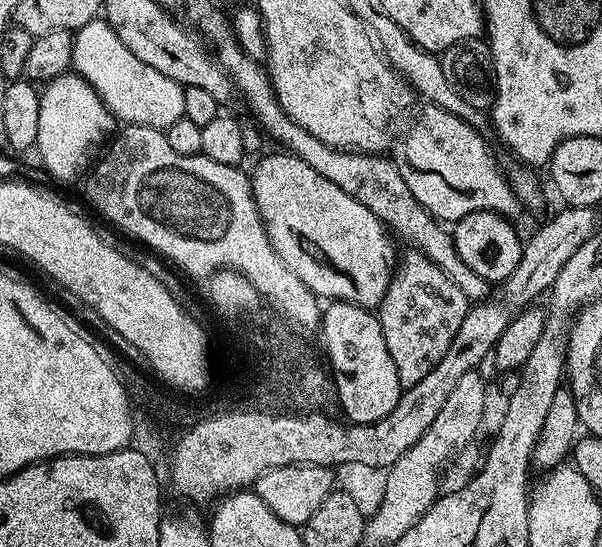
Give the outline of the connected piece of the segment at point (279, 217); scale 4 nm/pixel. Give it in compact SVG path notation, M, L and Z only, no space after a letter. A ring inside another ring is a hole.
M288 153L267 155L268 154L265 154L263 156L265 159L257 165L256 172L254 170L251 172L250 178L252 181L252 196L256 202L256 208L262 217L264 228L270 237L270 241L274 245L274 249L278 253L278 257L282 257L282 261L290 269L290 273L294 273L294 277L298 277L298 281L302 281L302 285L306 285L321 300L343 301L345 303L353 303L359 307L367 307L369 309L379 308L380 302L386 297L386 289L390 285L390 281L392 280L392 273L394 270L394 255L392 259L393 236L390 234L388 227L381 223L379 217L375 216L374 213L372 213L370 209L366 207L366 205L360 204L354 199L354 197L350 197L349 194L344 193L342 189L334 185L333 181L322 181L322 179L314 179L314 187L306 187L308 179L306 179L306 181L298 181L296 177L286 177L286 175L282 173L282 167L288 167L288 163L290 163L290 167L294 165L294 171L296 171L296 163L299 160L299 157L296 155L292 154L292 161L288 161ZM318 185L320 185L320 187L326 187L326 189L330 189L330 191L322 191L322 193L318 193L318 191L312 191L312 189L316 189Z

